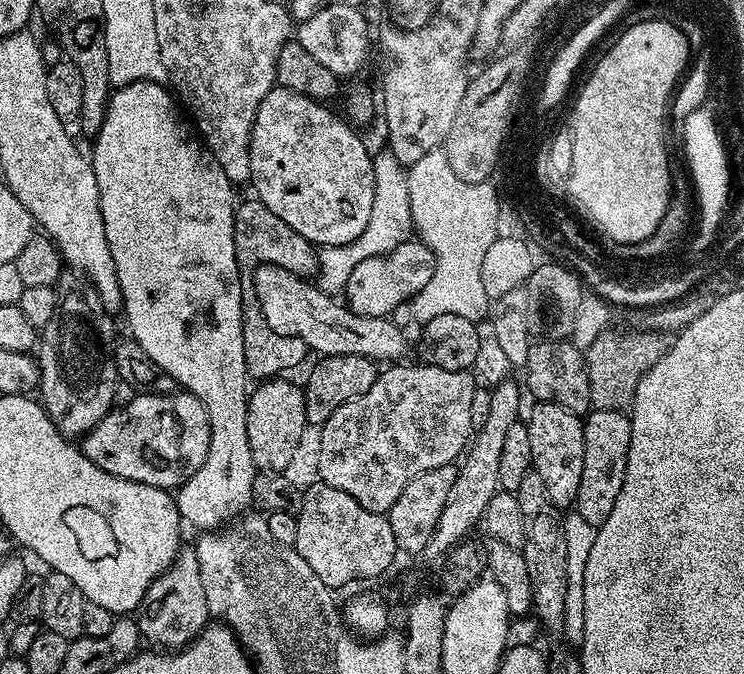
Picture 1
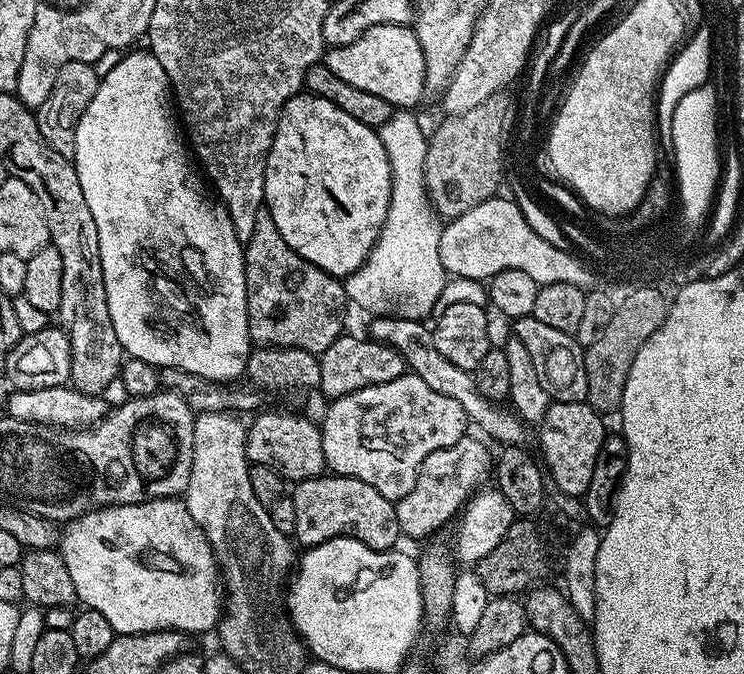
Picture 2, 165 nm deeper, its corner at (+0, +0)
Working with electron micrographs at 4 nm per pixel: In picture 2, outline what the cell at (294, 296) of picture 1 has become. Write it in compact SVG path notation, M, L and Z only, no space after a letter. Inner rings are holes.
M380 314L373 320L376 321L372 324L371 339L379 340L386 346L398 350L398 354L402 354L405 365L415 376L422 378L422 382L426 382L430 390L438 390L438 394L446 394L446 398L454 398L454 402L462 406L469 421L473 425L480 424L481 430L485 433L482 434L487 439L492 438L500 442L502 446L518 446L524 442L522 440L526 428L520 417L509 407L486 398L486 394L478 390L473 373L462 370L462 366L454 366L454 362L448 361L439 352L438 346L434 346L432 328L427 323L407 320L399 314Z

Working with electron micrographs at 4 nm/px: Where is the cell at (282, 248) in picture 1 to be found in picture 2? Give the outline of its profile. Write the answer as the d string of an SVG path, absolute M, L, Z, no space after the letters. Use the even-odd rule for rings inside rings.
M267 207L260 208L258 218L254 218L254 234L250 234L244 250L244 269L248 336L253 345L297 348L319 354L345 331L344 311L350 308L350 301L343 283L290 250L286 238L278 234L278 226L274 226Z

